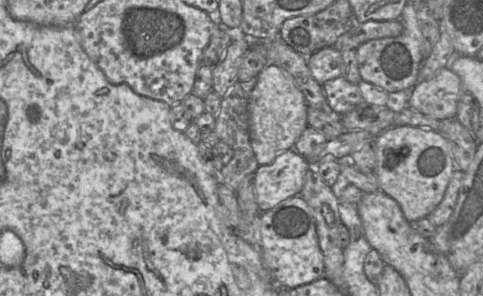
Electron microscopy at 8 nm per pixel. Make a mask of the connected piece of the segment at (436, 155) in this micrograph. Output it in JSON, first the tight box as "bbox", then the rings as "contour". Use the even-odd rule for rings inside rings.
{"bbox":[373,125,455,222],"contour":[[[403,125],[386,129],[375,137],[375,155],[373,173],[377,179],[378,190],[399,204],[408,222],[427,217],[438,206],[455,169],[447,140],[438,131],[421,127]]]}

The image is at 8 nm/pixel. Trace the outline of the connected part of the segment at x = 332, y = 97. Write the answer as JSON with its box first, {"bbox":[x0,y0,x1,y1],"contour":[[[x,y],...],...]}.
{"bbox":[322,76,363,116],"contour":[[[343,76],[325,82],[322,88],[329,107],[341,116],[352,111],[363,101],[358,85],[348,82]]]}

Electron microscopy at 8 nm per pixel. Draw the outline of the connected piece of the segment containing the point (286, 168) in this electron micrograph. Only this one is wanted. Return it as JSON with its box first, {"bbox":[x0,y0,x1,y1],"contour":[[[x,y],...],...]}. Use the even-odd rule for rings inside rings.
{"bbox":[253,149,310,213],"contour":[[[294,149],[279,153],[268,165],[259,165],[253,175],[255,199],[261,213],[299,195],[310,162]]]}

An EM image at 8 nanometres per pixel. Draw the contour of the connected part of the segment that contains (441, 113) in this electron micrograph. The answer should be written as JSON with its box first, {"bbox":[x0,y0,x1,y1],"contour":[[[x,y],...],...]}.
{"bbox":[407,67,463,121],"contour":[[[443,67],[413,87],[407,106],[439,121],[455,118],[463,92],[459,76],[450,68]]]}

